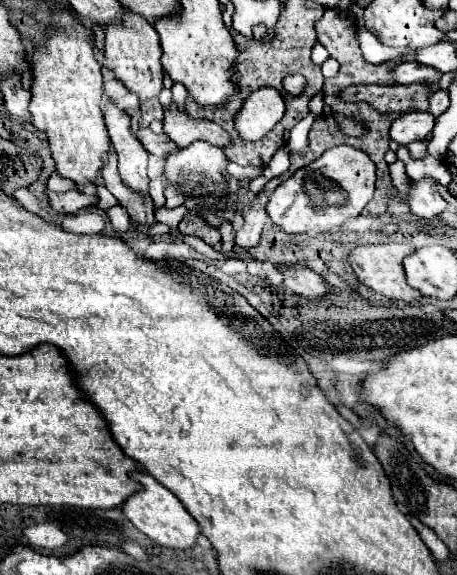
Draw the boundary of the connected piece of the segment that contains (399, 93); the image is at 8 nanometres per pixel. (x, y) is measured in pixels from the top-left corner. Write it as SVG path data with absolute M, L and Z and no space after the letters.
M360 84L354 86L354 102L364 100L378 112L406 112L408 109L426 111L430 92L422 92L426 84L412 86L380 86L380 84Z

